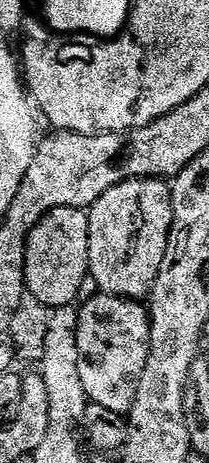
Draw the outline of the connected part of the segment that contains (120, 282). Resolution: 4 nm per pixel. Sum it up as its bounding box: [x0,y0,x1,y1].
[86,178,173,299]

